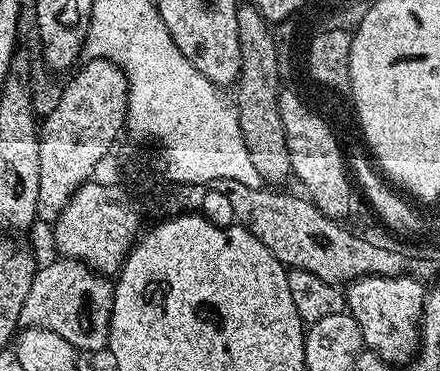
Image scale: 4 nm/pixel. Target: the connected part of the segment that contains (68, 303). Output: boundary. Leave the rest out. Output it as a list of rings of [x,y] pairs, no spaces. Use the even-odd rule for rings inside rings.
[[[62,256],[57,260],[59,262],[50,262],[35,273],[32,288],[28,288],[28,300],[24,300],[21,323],[50,328],[55,325],[54,318],[70,318],[68,337],[71,345],[82,352],[105,351],[108,346],[110,309],[114,303],[111,279],[76,258]]]

